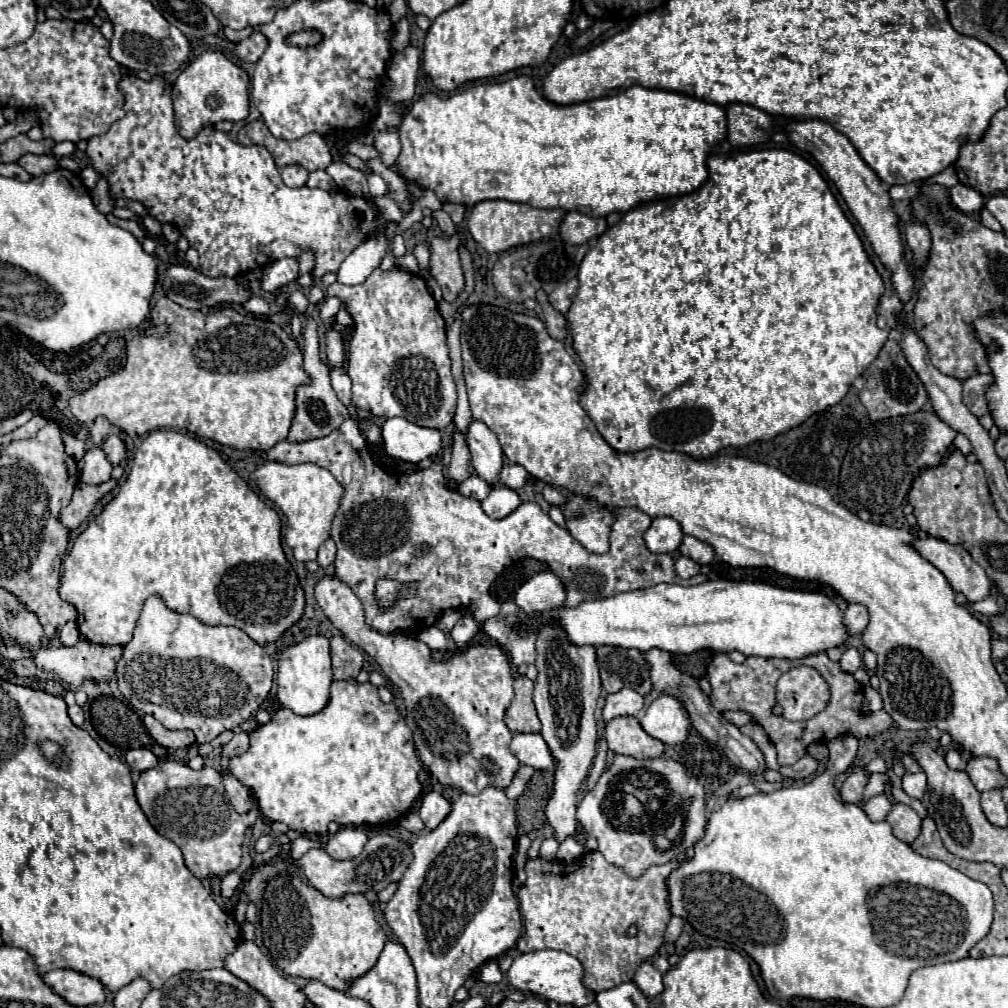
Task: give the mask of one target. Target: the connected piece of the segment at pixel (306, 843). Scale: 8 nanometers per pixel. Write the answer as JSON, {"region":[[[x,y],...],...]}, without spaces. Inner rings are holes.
{"region":[[[295,838],[291,842],[291,856],[301,858],[307,850],[311,848],[321,848],[321,840],[309,840],[309,838]]]}

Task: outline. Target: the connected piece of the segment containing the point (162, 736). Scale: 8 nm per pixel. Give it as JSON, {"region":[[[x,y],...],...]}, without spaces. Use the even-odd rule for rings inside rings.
{"region":[[[145,716],[143,724],[149,730],[149,734],[153,736],[153,740],[157,744],[165,746],[165,748],[177,750],[177,748],[187,748],[189,744],[195,742],[195,734],[193,732],[189,732],[189,730],[181,730],[181,732],[179,730],[167,730],[153,716]]]}

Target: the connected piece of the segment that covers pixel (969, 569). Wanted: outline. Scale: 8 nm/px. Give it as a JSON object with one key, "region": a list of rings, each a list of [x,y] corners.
{"region":[[[927,536],[917,538],[915,548],[925,560],[929,560],[939,572],[943,572],[955,592],[965,594],[969,604],[985,600],[991,594],[993,580],[977,562],[973,562],[963,546]]]}

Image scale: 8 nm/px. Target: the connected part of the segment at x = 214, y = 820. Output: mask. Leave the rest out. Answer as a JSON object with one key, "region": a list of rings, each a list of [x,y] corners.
{"region":[[[161,762],[159,766],[141,772],[135,782],[135,794],[147,820],[159,834],[181,848],[185,866],[197,878],[221,876],[241,864],[245,832],[255,826],[259,812],[255,808],[245,814],[237,812],[223,786],[221,774],[215,768],[203,766],[201,770],[191,770],[181,762]]]}

